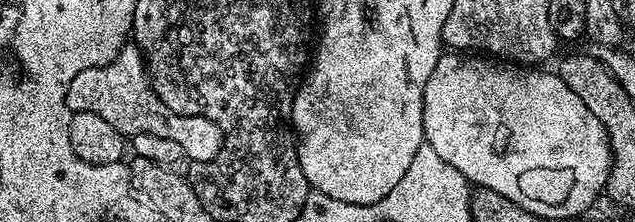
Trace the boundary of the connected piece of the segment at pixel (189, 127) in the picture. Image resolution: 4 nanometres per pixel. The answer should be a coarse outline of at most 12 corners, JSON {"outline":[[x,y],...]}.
{"outline":[[126,43],[67,87],[127,139],[175,139],[190,162],[221,150],[211,119],[155,95],[140,47]]}

